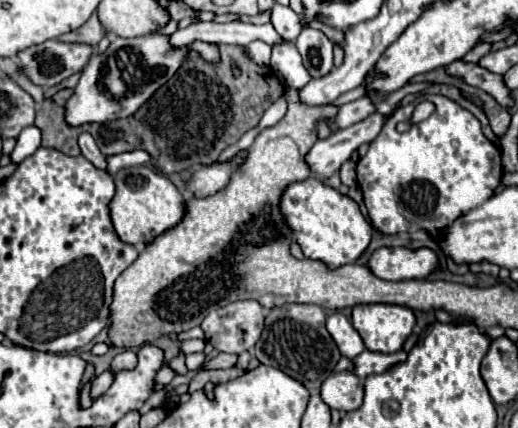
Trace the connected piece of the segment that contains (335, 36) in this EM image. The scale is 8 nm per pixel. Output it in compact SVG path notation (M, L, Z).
M315 18L308 24L308 26L323 31L323 33L329 38L329 40L331 40L332 43L343 43L343 33L330 26L327 26Z

